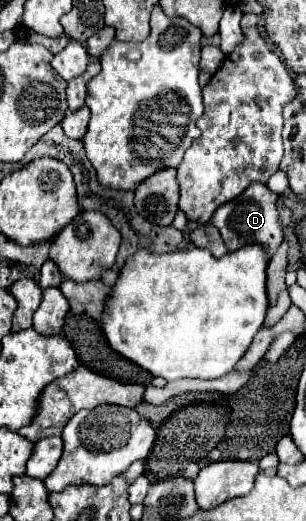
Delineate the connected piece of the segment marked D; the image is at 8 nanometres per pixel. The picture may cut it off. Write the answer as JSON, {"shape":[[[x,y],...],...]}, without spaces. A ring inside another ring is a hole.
{"shape":[[[251,184],[241,196],[223,204],[215,212],[215,216],[211,218],[211,224],[219,228],[229,252],[243,248],[245,244],[257,244],[257,246],[261,244],[267,250],[267,258],[275,254],[275,250],[279,248],[279,242],[283,242],[283,226],[279,222],[277,200],[279,196],[273,194],[265,184]]]}

